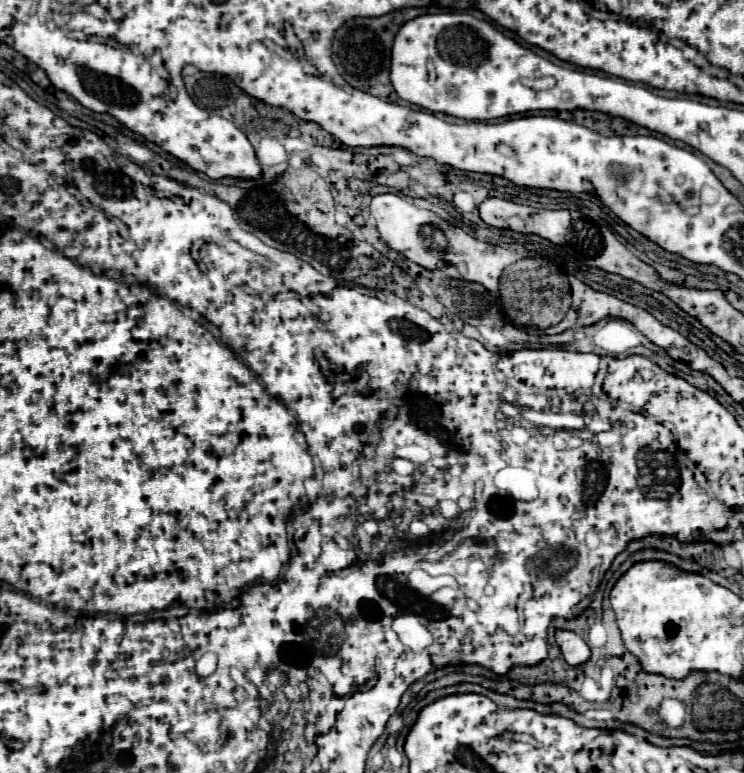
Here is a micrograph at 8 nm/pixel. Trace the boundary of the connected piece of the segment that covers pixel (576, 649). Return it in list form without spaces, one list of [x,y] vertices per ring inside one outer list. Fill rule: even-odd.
[[[559,629],[557,631],[557,645],[561,649],[561,655],[563,659],[569,663],[569,665],[581,665],[581,663],[587,663],[589,657],[591,657],[591,649],[589,645],[573,631],[565,631],[565,629]]]

